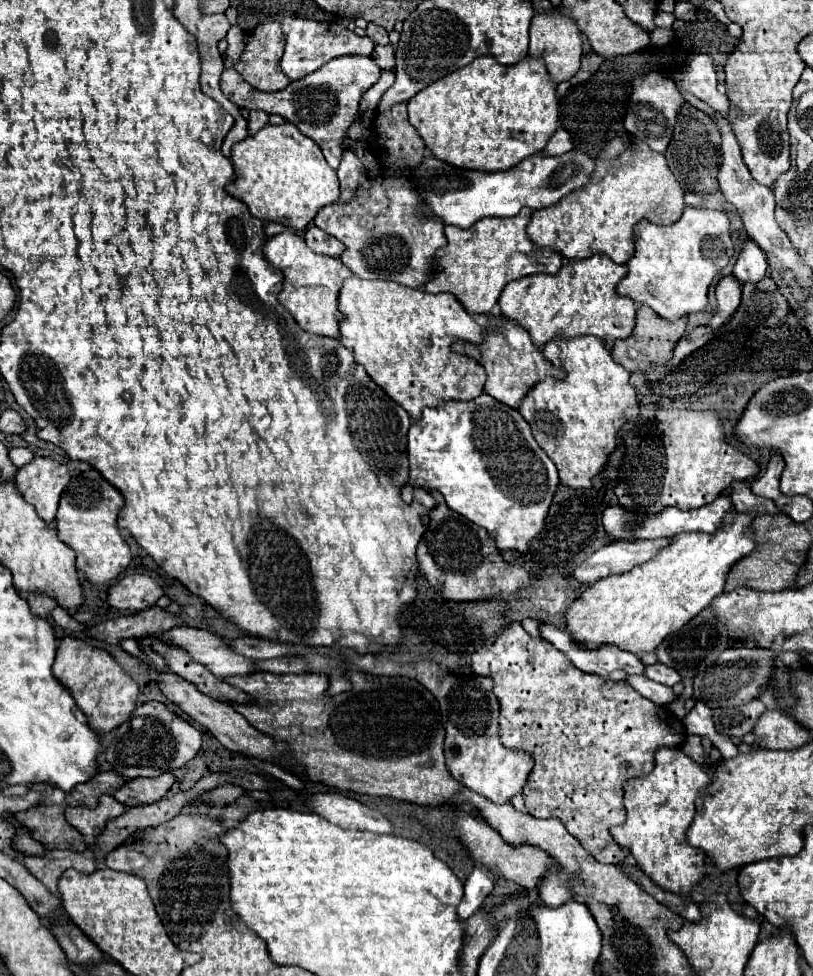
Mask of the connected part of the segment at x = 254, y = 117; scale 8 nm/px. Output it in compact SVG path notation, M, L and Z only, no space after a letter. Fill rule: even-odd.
M251 110L249 114L249 120L247 120L247 132L253 136L257 134L263 126L267 126L267 120L269 120L269 114L261 112L261 110Z

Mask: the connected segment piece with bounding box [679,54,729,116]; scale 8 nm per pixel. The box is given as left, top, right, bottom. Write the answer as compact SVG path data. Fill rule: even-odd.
M695 54L691 62L687 64L687 72L679 80L681 88L685 88L695 98L707 102L711 108L715 108L717 114L725 116L729 110L729 100L725 94L717 92L717 76L713 62L707 54Z

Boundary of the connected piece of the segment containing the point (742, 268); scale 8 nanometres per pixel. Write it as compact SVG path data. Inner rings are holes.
M745 240L743 242L743 250L735 262L733 268L733 276L737 276L737 280L741 284L745 282L759 282L763 276L767 274L767 256L761 248L757 248L757 244L753 240Z

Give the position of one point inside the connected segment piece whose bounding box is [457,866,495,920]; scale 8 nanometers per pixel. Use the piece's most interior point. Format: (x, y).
(479, 884)

